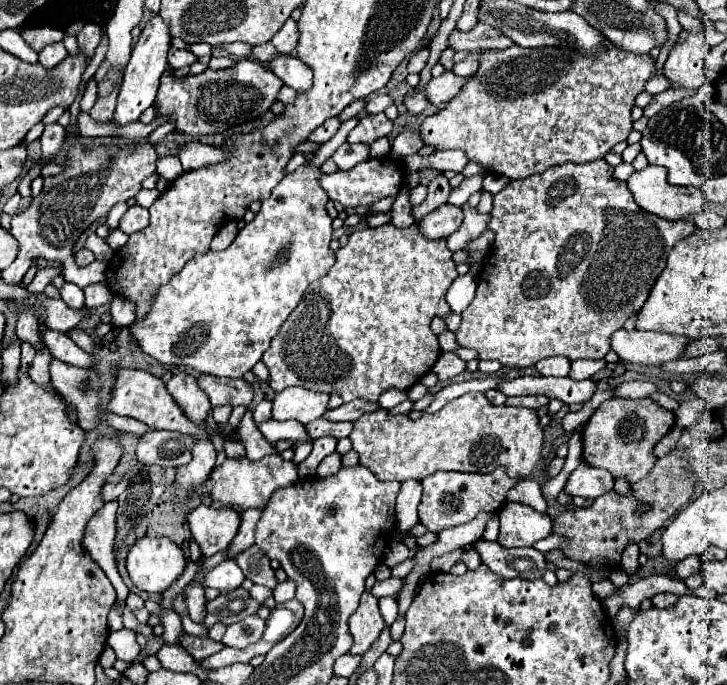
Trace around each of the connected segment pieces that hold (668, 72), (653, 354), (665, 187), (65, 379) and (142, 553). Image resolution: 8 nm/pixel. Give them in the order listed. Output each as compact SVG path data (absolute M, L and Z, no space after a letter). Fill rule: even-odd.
M688 31L686 43L680 47L672 47L672 51L664 63L664 77L670 81L672 89L698 89L708 81L706 71L702 73L704 57L706 57L706 49L702 43L704 43L704 35L696 35L692 31Z
M618 329L612 335L612 351L618 353L620 361L650 367L678 359L688 343L690 339L686 337L638 329Z
M646 165L642 171L634 171L630 175L630 179L626 181L628 189L634 195L634 201L648 213L654 213L662 219L668 221L678 221L686 215L692 215L694 211L704 211L708 209L708 199L706 195L702 195L702 189L698 187L676 187L668 183L668 171L666 167L658 167L658 165Z
M56 357L50 359L50 377L54 389L78 411L78 425L86 431L98 425L98 375L68 365Z
M146 535L146 537L138 539L126 557L126 569L130 573L132 583L146 593L162 595L178 577L182 577L186 567L188 567L188 559L184 557L182 549L166 537L148 537Z

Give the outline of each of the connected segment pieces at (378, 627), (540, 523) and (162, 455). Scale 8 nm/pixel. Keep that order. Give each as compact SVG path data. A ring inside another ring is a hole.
M364 593L360 597L360 607L350 615L350 635L354 639L354 645L350 653L366 653L370 645L378 639L380 631L384 629L384 619L378 609L378 599L372 593Z
M506 503L500 509L498 519L498 543L502 543L504 547L532 547L536 541L546 539L552 533L552 519L528 505Z
M148 431L140 437L136 447L136 461L142 465L180 467L186 465L194 439L178 431Z

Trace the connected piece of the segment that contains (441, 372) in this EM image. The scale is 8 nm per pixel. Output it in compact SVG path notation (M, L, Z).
M440 353L438 363L432 367L432 371L438 375L440 381L460 375L464 369L466 369L466 361L462 361L456 353Z

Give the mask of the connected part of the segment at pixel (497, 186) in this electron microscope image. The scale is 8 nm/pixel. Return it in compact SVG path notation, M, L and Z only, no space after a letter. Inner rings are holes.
M488 173L484 179L484 189L490 193L498 193L500 189L504 189L504 185L508 185L510 179L506 175L496 175L496 173Z

